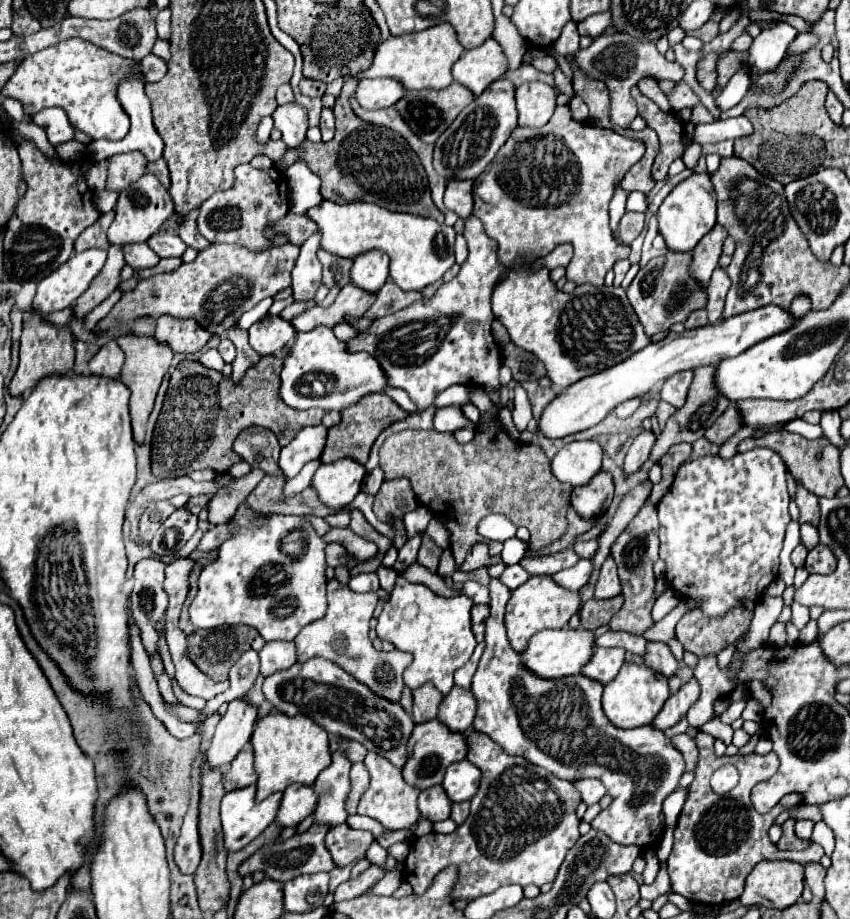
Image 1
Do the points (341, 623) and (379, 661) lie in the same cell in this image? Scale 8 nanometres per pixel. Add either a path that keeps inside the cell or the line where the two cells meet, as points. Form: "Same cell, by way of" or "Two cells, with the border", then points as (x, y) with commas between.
Same cell, by way of (359, 637)

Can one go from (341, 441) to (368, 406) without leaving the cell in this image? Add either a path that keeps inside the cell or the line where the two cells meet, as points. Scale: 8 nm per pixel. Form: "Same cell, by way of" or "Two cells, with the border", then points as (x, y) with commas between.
Same cell, by way of (361, 435)

